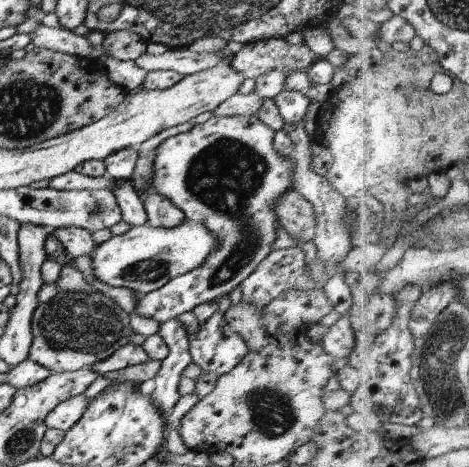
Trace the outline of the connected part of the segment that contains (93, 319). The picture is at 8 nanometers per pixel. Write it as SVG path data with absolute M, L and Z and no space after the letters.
M57 291L49 302L39 301L30 318L30 329L32 341L28 350L28 358L47 368L50 373L76 371L89 367L129 343L129 338L135 334L130 327L129 314L100 292Z

